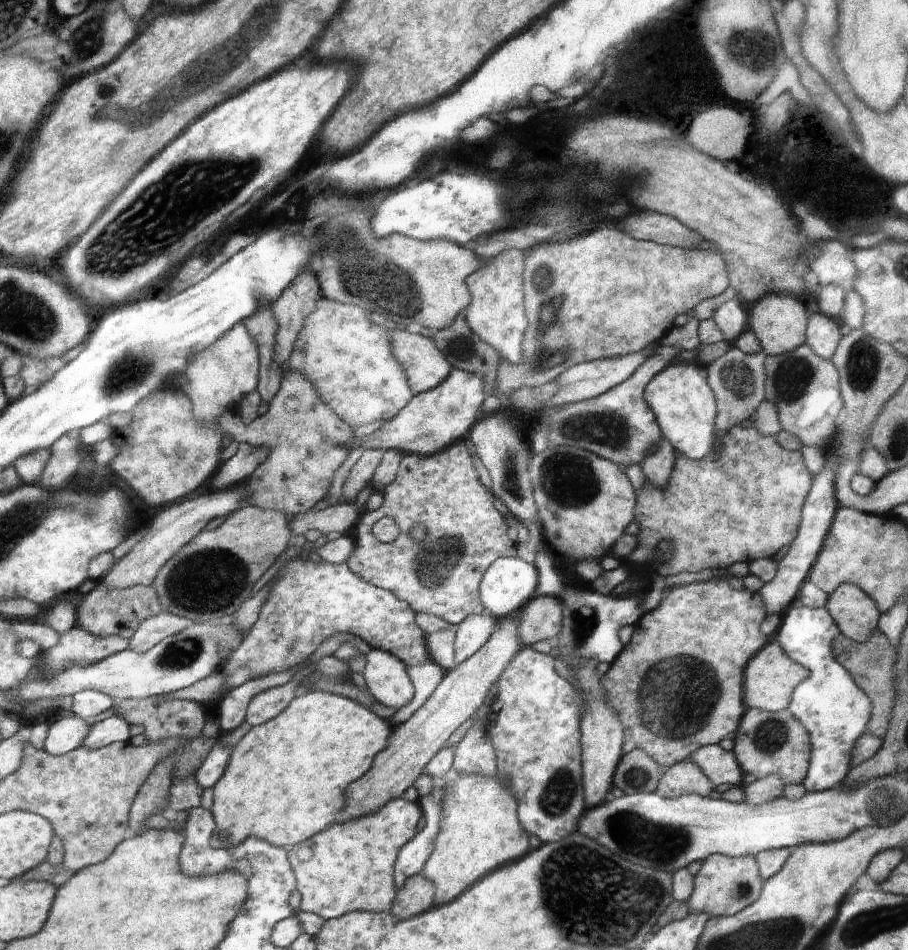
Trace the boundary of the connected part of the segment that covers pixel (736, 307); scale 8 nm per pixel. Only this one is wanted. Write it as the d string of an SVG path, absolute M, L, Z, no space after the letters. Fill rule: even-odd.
M737 298L718 302L711 317L725 334L725 341L732 345L742 332L751 330L748 324L749 316L745 314L742 303Z

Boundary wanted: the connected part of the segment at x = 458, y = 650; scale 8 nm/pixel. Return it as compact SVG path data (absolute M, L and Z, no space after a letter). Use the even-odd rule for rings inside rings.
M488 612L465 618L455 630L454 662L462 664L478 652L498 629L498 624L498 620Z

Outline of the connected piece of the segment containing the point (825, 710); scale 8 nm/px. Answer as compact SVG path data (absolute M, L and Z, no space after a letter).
M798 604L791 608L777 630L776 642L810 671L810 676L793 692L789 709L809 730L812 739L812 764L803 782L807 792L834 789L849 777L850 761L858 737L866 732L872 704L868 696L854 684L852 675L840 666L832 652L832 642L841 633L837 621L826 607L810 608Z

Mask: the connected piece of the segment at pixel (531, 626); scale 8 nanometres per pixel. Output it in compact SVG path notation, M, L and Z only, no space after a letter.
M542 593L520 612L520 642L527 647L559 636L563 612L558 598Z

